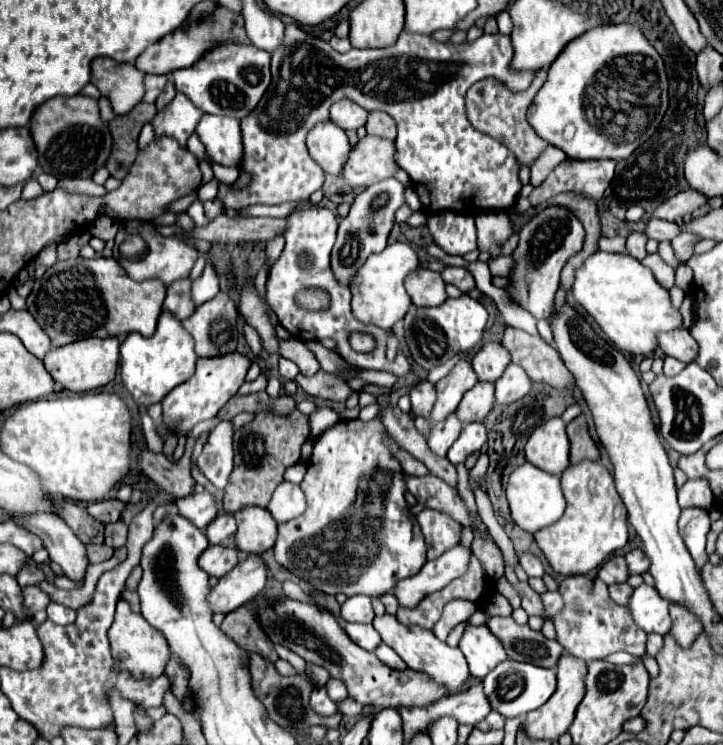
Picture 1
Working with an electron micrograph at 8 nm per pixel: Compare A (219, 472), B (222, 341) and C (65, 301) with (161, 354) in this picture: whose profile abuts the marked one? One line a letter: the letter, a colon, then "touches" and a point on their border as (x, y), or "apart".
A: apart
B: touches (192, 338)
C: touches (154, 330)

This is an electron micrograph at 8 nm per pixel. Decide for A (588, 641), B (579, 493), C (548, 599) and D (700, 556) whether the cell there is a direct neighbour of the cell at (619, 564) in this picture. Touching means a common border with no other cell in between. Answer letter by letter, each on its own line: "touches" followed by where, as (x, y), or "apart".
A: touches (601, 580)
B: touches (602, 563)
C: apart
D: apart

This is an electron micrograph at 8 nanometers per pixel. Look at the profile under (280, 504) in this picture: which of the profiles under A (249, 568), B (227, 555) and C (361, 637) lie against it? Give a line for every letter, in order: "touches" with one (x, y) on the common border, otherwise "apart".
A: apart
B: apart
C: apart

